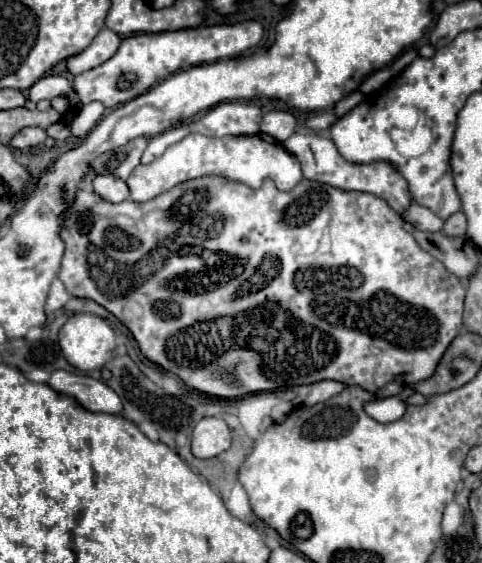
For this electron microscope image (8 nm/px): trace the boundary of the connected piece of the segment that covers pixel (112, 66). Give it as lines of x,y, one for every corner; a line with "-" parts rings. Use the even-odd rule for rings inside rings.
245,20
235,24
215,24
205,26
197,30
179,30
179,32
161,32
161,34
135,34
129,38
123,38
119,50
115,56
111,56
101,66
87,70
83,74
77,74
73,78
73,88
77,90
83,104
89,104
93,100
103,102
105,108
115,108
119,104
125,104
127,100
143,94
147,88
151,88
155,82
171,76
173,72
185,68
185,66
197,66
205,62
215,62
221,58
235,58
247,48
255,46
263,36
263,26
257,20
-
127,72
135,74
135,82
131,88
119,90
117,82

